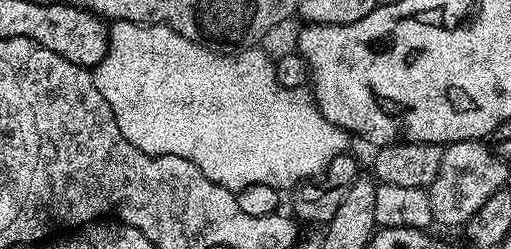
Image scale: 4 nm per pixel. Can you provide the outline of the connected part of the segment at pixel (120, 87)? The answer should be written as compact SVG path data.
M114 21L109 25L107 51L101 62L92 70L93 82L95 87L99 87L99 95L103 95L103 99L107 99L107 107L111 107L111 115L115 119L119 131L125 136L127 143L139 147L139 151L152 157L179 155L183 159L195 163L195 167L199 167L199 171L203 171L203 175L207 175L207 179L219 183L224 189L236 191L248 185L263 183L278 191L289 191L300 185L302 181L316 178L324 173L337 156L350 148L351 137L344 129L335 127L335 123L323 119L323 115L317 110L317 104L314 103L312 96L304 88L288 89L281 86L276 81L274 58L268 57L263 50L264 48L254 47L219 53L206 49L204 45L197 45L191 39L183 39L183 35L179 35L162 25L140 25L139 23Z

